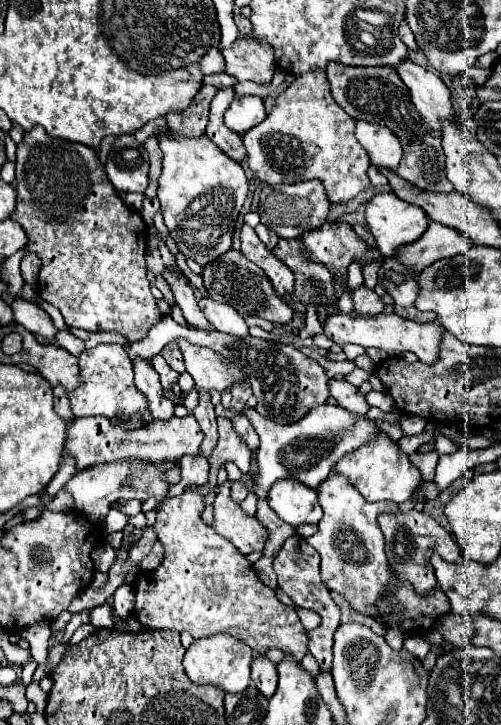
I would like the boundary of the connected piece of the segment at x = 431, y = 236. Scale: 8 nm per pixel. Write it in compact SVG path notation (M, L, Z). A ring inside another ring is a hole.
M431 221L429 229L421 235L421 239L399 249L397 257L401 263L413 267L419 273L439 259L467 253L471 245L473 243L467 241L467 237L463 237L463 233L459 233L457 229Z

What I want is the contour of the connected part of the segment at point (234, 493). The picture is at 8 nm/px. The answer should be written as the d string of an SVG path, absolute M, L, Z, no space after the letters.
M233 481L231 483L231 499L235 501L235 503L241 503L243 499L245 499L245 495L247 495L247 485L243 483L243 481Z

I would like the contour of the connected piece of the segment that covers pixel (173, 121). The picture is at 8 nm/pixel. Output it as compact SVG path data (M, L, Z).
M203 85L201 91L195 95L191 105L183 113L167 113L167 127L175 135L187 135L187 137L199 137L209 119L209 103L215 97L219 89Z

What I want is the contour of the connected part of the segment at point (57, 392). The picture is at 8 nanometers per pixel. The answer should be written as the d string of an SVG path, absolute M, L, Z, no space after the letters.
M55 387L53 389L53 395L55 395L55 413L65 419L65 421L71 421L73 419L73 413L71 413L71 405L67 401L67 393L63 391L63 387Z

